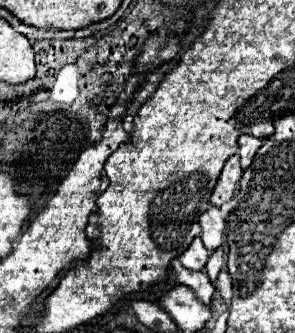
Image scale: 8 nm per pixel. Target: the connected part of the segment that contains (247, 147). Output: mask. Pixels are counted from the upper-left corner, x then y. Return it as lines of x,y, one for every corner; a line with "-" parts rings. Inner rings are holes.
242,134
242,136
240,136
240,140
238,140
238,144
240,144
238,156
240,156
242,168
248,168
248,166
250,166
252,158
254,158
256,150
262,146
262,142
264,142
264,140
260,140
260,138
256,138
256,136
250,136
250,134

